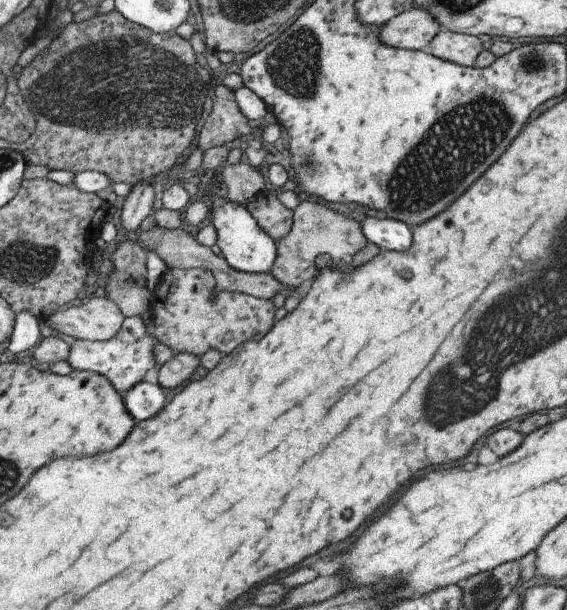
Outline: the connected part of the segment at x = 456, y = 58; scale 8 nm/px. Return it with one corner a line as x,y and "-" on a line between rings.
440,29
429,41
428,52
438,59
470,67
484,47
476,36

